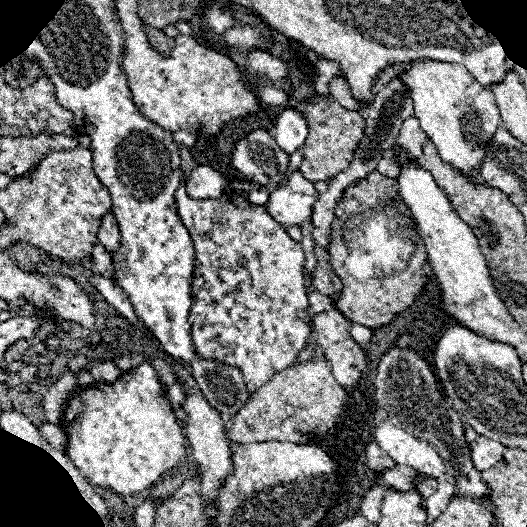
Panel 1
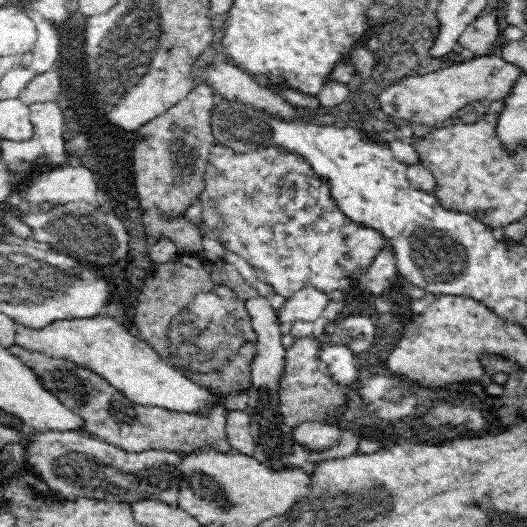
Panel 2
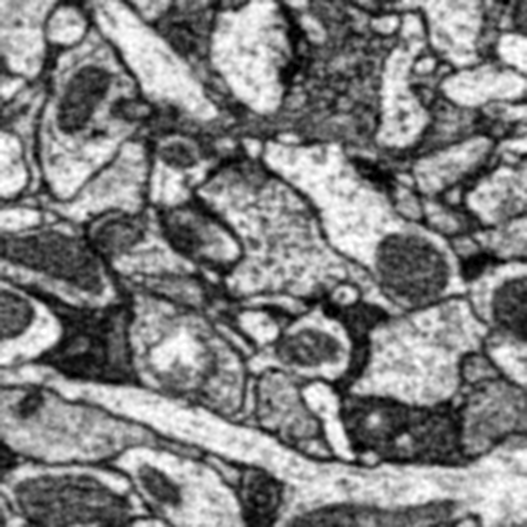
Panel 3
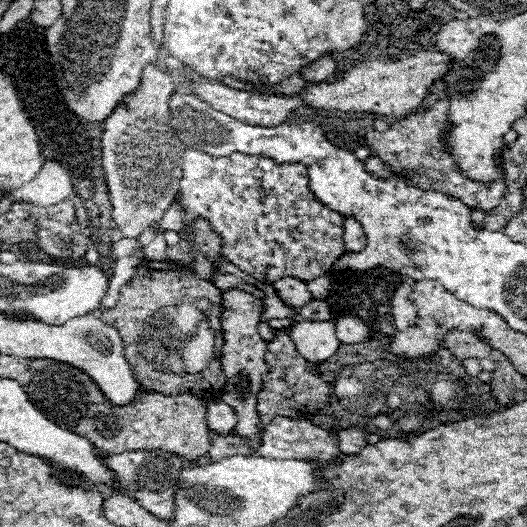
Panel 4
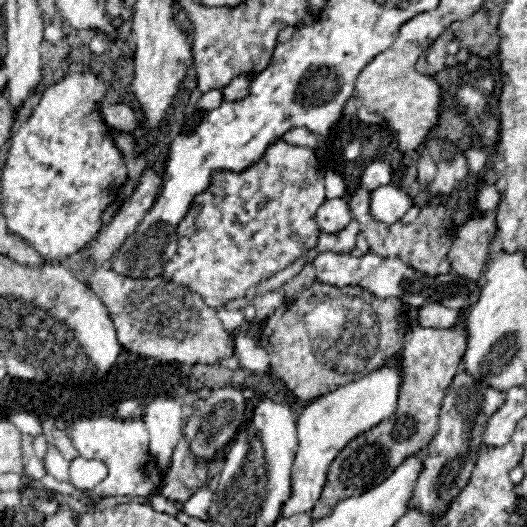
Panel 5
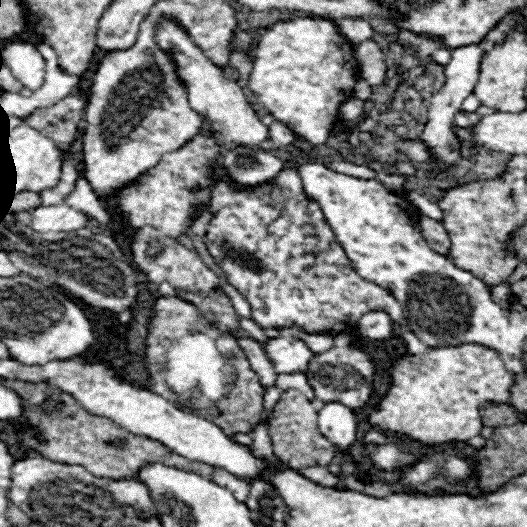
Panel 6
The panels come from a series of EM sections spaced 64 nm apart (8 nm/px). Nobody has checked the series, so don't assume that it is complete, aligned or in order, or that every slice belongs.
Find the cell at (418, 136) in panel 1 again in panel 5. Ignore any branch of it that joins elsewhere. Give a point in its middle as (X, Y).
(433, 315)

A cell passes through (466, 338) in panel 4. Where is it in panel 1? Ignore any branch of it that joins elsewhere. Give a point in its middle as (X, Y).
(162, 43)

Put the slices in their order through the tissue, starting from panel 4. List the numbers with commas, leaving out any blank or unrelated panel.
4, 5, 2, 1, 6, 3

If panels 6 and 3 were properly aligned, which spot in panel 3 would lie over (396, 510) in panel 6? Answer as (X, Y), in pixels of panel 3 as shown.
(388, 474)

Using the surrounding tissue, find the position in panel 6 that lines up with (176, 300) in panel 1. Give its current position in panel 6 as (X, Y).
(336, 211)

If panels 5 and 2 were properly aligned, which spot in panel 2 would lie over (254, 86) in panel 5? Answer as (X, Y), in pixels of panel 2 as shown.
(425, 194)

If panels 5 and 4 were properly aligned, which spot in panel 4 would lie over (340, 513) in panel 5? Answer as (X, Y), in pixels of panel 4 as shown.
(3, 386)

